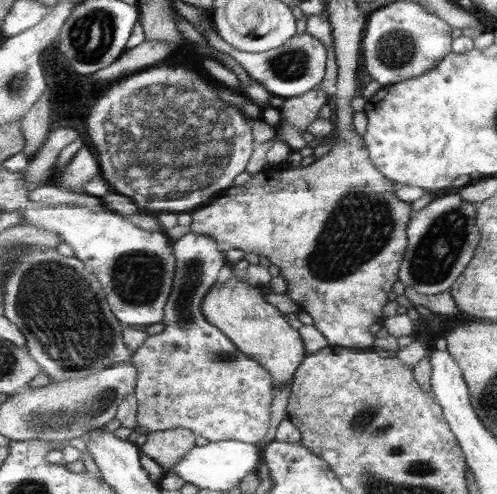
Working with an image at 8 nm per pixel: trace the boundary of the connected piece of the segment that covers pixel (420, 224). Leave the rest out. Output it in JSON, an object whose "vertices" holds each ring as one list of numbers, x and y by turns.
{"vertices":[[460,193,448,194,433,200,418,212,414,212,408,227,409,246,400,270,400,282,423,295,447,292,457,282,462,272,473,260,480,245,481,233,477,226,477,207,467,202]]}

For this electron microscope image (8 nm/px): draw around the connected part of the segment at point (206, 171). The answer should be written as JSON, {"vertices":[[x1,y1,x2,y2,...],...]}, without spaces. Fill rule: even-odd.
{"vertices":[[167,62,125,76,107,86,91,110,87,120,89,137,86,135,84,138,85,146,93,150,100,162,102,172,99,175,109,186,107,191,131,197,141,208,155,212,165,210,193,214,211,206,234,186,233,182,239,174,248,170,257,146,246,114,233,105,237,96,247,95,194,70]]}

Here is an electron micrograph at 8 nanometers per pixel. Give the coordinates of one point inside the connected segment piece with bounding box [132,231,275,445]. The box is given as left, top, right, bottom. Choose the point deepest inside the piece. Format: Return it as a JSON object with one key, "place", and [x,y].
{"place":[191,375]}

